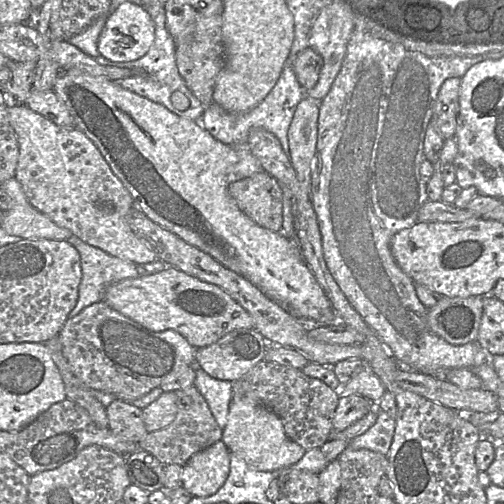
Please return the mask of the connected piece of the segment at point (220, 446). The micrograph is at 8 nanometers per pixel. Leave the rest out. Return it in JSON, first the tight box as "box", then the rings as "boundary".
{"box":[180,440,230,497],"boundary":[[[222,440],[193,455],[180,474],[182,486],[196,497],[216,493],[230,473],[230,451]]]}

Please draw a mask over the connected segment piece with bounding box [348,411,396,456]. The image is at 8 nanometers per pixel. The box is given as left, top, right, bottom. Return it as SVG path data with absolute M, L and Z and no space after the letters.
M379 411L376 422L362 435L348 443L348 448L369 449L383 455L388 455L393 441L396 419L385 411Z

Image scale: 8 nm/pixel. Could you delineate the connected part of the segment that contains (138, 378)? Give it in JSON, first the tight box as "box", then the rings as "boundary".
{"box":[59,300,197,402],"boundary":[[[103,300],[68,319],[59,332],[59,339],[65,359],[86,387],[112,394],[126,402],[160,387],[181,368],[197,366],[197,349],[178,332],[150,331]]]}

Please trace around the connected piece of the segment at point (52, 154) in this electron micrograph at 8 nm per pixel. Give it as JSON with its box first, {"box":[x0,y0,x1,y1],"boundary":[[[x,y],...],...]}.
{"box":[8,101,158,265],"boundary":[[[8,101],[8,115],[19,144],[15,177],[35,209],[56,225],[68,229],[82,241],[111,256],[140,265],[158,259],[157,254],[133,233],[127,223],[126,216],[134,204],[132,196],[114,175],[97,147],[82,131],[76,127],[58,126],[28,108],[26,104]]]}

